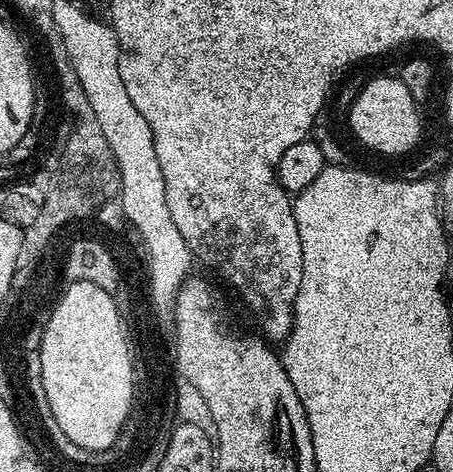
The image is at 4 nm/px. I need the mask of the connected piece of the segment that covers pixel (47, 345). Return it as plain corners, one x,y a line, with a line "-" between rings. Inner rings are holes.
85,280
68,282
48,317
39,345
41,373
45,397
62,433
89,453
107,451
119,439
123,426
128,425
131,409
127,395
131,393
132,366
125,359
127,332
119,317
118,305
109,293

